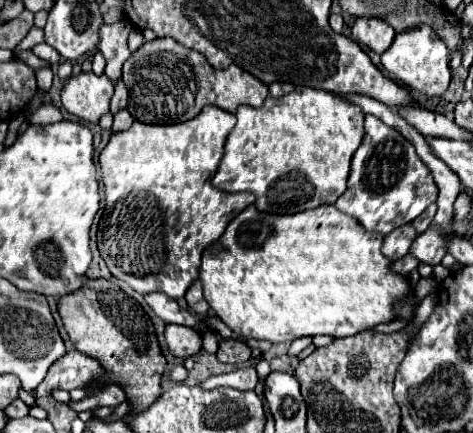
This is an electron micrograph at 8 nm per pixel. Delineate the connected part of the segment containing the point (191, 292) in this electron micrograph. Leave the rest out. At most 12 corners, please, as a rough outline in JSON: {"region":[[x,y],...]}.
{"region":[[193,282],[185,292],[189,310],[205,316],[209,306],[201,298],[201,284]]}

